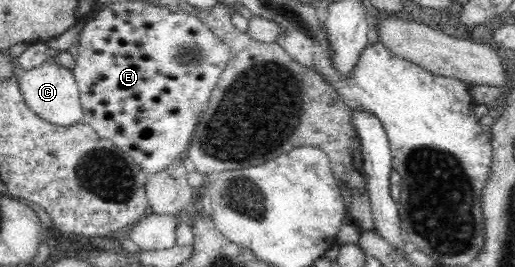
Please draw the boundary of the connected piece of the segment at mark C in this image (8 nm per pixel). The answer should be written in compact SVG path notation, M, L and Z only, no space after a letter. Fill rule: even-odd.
M54 61L44 62L28 71L22 70L21 76L18 77L18 88L21 89L26 107L51 125L69 127L73 124L83 123L84 111L81 105L81 92L72 70Z

